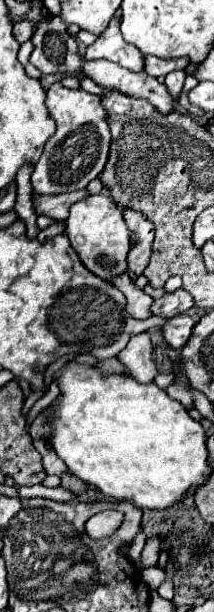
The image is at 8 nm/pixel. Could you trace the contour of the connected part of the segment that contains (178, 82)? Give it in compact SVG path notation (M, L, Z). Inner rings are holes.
M172 71L170 75L166 75L166 81L164 81L164 85L168 87L168 91L170 91L170 95L174 97L174 99L178 99L178 93L182 91L182 87L184 87L184 71Z

